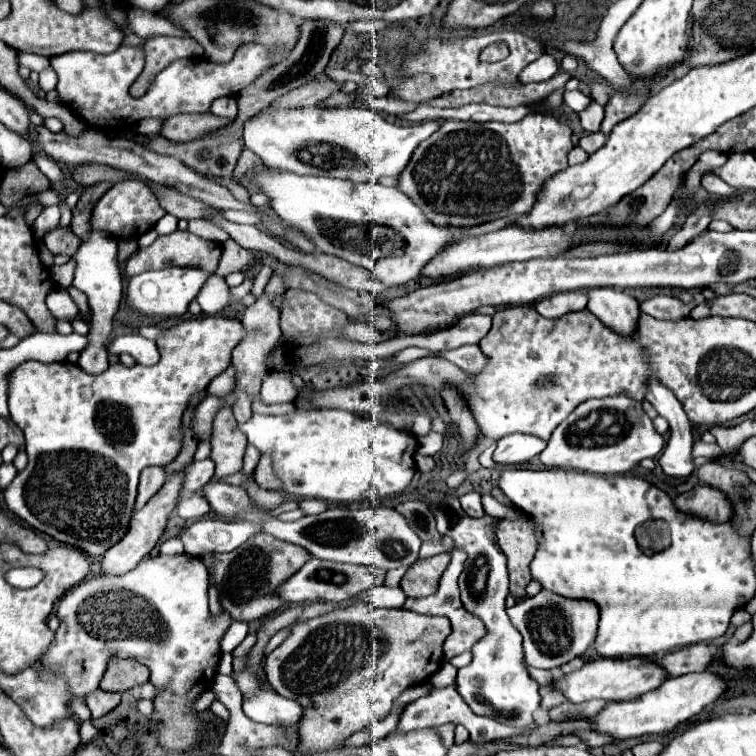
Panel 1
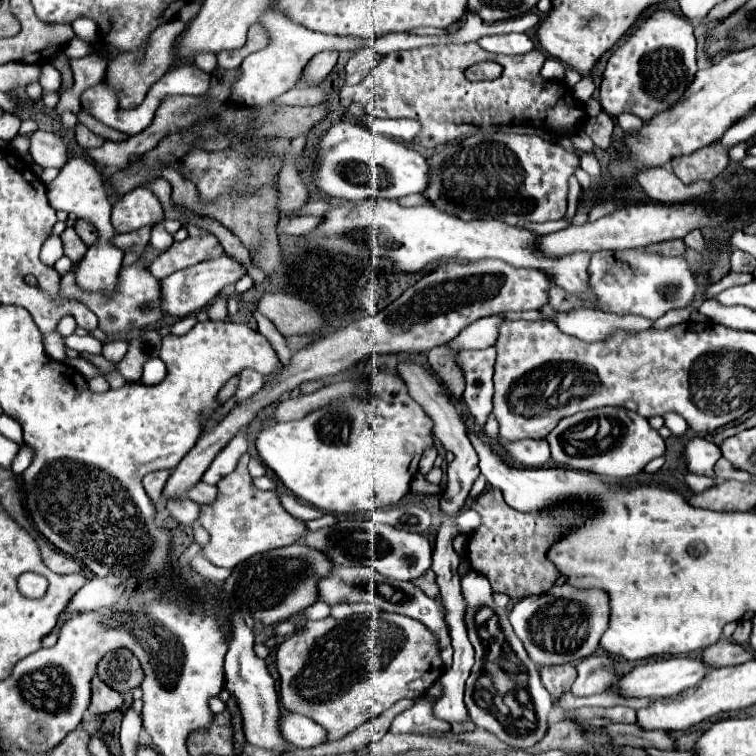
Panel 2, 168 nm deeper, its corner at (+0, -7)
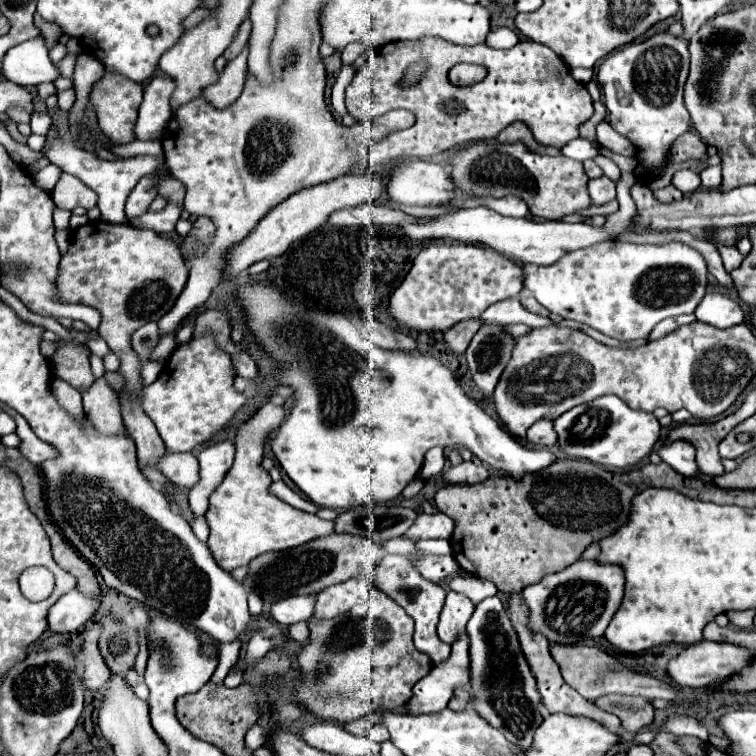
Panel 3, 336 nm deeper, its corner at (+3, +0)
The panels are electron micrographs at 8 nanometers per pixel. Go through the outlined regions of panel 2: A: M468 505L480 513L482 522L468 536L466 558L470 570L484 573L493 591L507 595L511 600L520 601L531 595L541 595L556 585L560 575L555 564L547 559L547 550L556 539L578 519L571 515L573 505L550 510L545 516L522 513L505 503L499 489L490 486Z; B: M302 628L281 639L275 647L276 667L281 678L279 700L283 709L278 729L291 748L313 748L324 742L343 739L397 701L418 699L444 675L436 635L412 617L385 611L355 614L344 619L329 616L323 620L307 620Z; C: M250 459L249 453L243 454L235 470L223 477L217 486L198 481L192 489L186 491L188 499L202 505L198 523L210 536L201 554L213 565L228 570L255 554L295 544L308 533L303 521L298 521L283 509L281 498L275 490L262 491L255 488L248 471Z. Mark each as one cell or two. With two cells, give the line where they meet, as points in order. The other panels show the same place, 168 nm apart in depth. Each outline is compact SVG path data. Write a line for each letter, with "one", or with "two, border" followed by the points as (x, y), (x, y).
A: one
B: two, border (283, 711), (302, 713), (310, 717), (324, 730), (326, 741)
C: two, border (216, 486), (217, 494), (214, 501), (202, 505)

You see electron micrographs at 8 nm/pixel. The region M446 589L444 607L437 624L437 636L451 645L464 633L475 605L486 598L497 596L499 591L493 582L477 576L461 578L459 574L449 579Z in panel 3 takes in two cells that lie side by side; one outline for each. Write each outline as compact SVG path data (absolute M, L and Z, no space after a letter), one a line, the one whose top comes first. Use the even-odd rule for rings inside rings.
M455 574L449 579L446 589L465 594L475 605L486 598L497 596L496 594L499 592L493 582L483 580L477 576L461 578L459 574Z
M447 589L445 596L444 607L441 610L439 623L437 624L437 636L446 644L455 643L457 637L464 633L468 620L474 612L475 604L470 601L470 598L463 593Z

